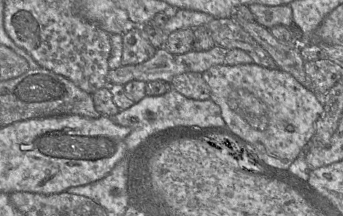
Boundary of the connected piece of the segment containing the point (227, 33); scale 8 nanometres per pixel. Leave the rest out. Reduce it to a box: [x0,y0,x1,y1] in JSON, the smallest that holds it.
[206,18,278,68]

